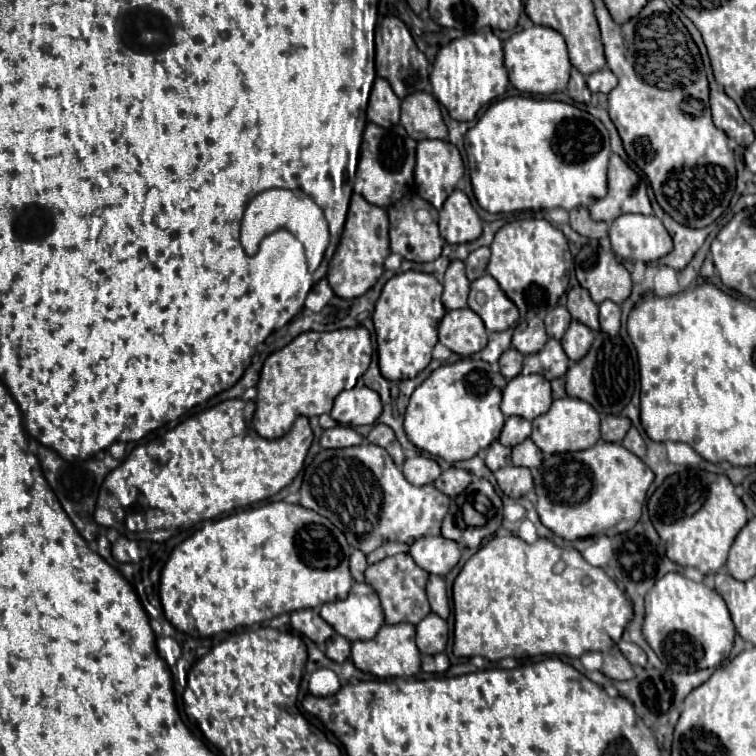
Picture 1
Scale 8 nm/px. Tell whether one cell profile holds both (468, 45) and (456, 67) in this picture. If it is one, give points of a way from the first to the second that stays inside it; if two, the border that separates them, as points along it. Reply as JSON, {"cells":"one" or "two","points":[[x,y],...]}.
{"cells":"one","points":[[461,50]]}

